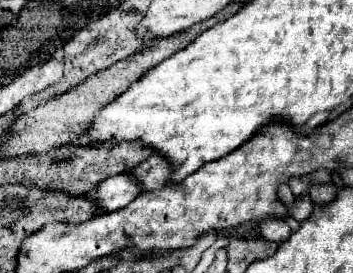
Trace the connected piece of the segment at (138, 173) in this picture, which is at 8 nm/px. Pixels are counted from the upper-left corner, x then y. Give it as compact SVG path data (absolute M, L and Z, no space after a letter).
M151 155L131 173L131 177L139 183L143 193L159 191L167 183L169 175L171 175L171 165L167 165L167 161L161 155Z

